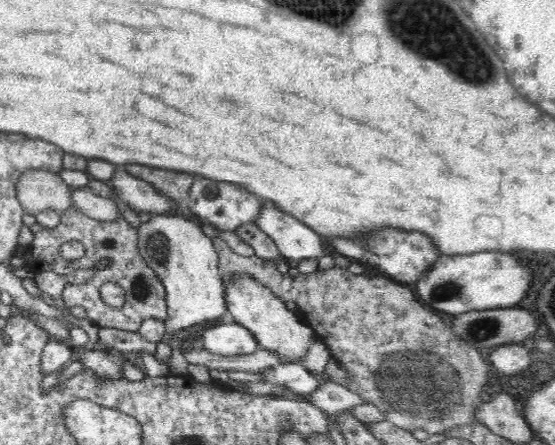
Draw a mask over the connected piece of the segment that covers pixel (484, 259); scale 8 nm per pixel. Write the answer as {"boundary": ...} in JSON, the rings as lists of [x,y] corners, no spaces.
{"boundary":[[[475,252],[463,255],[442,255],[436,262],[421,274],[416,282],[416,292],[422,303],[434,308],[438,314],[464,314],[472,310],[490,310],[490,308],[510,308],[526,298],[530,288],[534,286],[534,270],[530,266],[522,266],[522,262],[510,252]]]}

